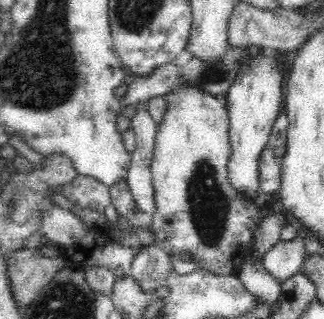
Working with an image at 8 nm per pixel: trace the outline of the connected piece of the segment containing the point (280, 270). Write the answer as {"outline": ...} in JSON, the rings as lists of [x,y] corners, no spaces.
{"outline":[[[297,237],[294,240],[281,241],[268,248],[265,253],[262,262],[264,268],[282,284],[302,267],[302,260],[306,255],[305,240]]]}

